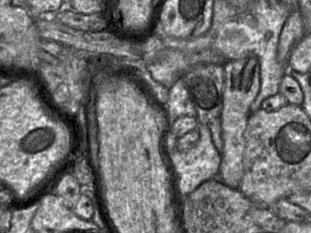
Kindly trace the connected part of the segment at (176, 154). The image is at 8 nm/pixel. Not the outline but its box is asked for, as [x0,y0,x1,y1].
[164,124,221,196]

